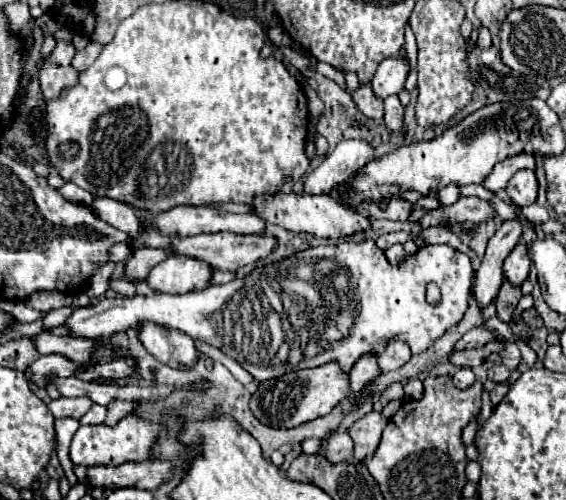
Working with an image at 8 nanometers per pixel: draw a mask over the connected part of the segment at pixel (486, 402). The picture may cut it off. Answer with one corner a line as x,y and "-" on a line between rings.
484,391
484,395
482,395
482,411
480,411
480,415
478,415
478,429
486,423
486,419
492,415
492,409
494,409
494,405
492,405
492,401
490,401
490,397
488,397
488,393

